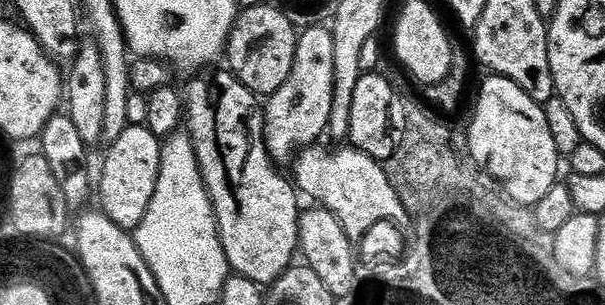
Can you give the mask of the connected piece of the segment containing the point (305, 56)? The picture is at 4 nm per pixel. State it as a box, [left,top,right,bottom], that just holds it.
[263,28,334,162]

